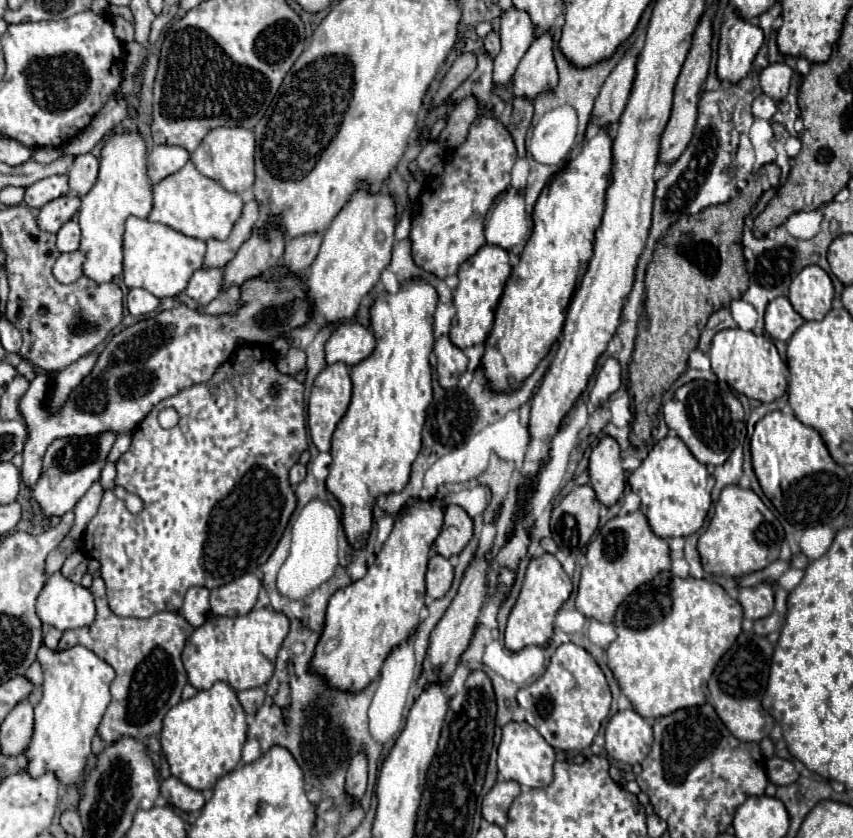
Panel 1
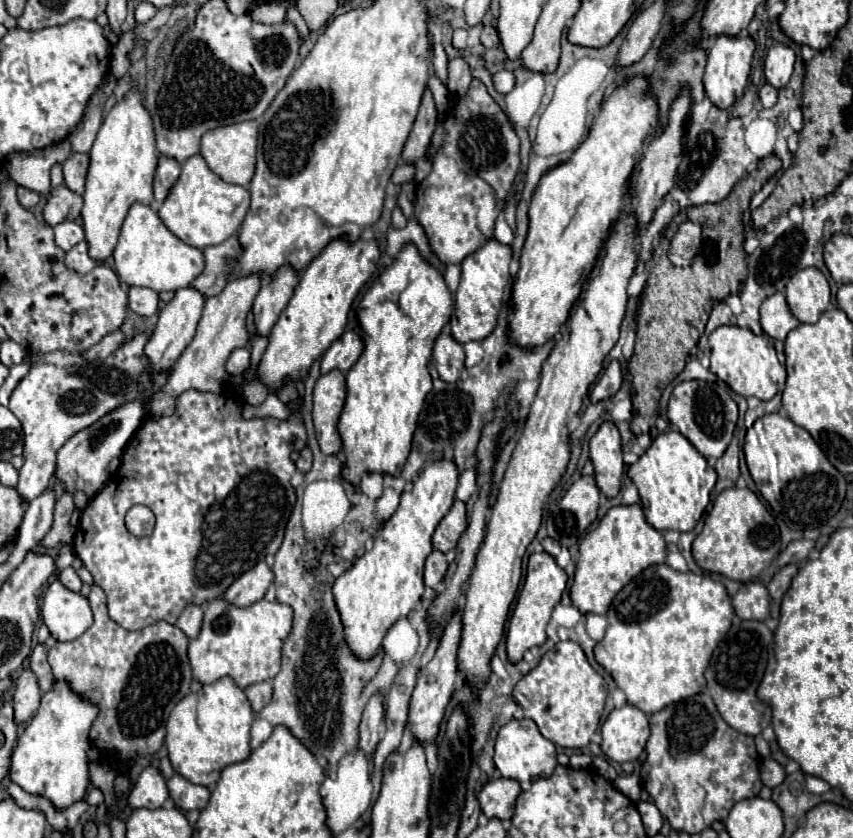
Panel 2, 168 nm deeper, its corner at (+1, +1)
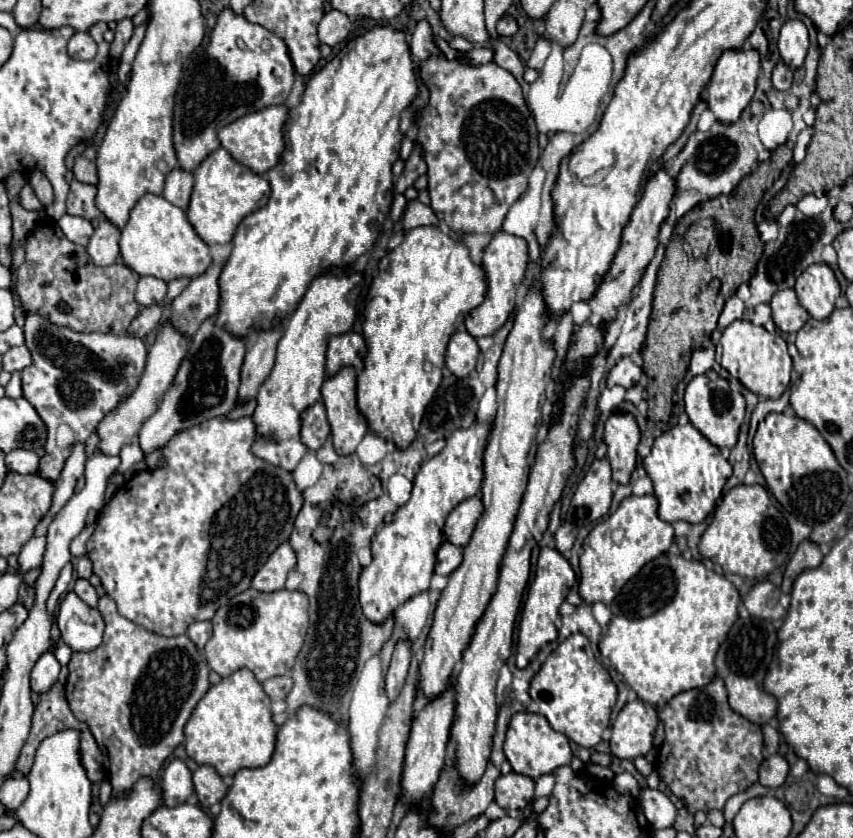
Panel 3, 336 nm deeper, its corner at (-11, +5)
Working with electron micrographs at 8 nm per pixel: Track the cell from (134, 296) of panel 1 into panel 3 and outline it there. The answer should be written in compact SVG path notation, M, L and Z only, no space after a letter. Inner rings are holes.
M141 277L137 291L135 291L135 299L139 305L149 307L153 303L161 303L165 299L167 293L167 283L157 279L157 277Z

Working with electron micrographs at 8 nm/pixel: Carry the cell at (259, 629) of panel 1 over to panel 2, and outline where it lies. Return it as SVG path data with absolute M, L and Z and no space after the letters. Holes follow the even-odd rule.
M215 599L205 607L201 633L189 641L189 661L193 679L207 685L221 677L231 677L241 689L269 681L279 673L281 647L291 631L293 611L277 601L257 601L251 607L235 607L223 599Z

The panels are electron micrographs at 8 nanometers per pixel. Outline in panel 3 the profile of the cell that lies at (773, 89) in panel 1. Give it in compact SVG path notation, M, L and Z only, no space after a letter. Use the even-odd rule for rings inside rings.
M787 19L779 33L779 53L781 59L791 67L797 69L803 65L809 47L809 33L801 19Z

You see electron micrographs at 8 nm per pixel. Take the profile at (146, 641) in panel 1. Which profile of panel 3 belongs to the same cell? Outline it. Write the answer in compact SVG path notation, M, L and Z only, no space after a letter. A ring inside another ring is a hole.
M105 595L99 599L99 613L105 619L103 643L91 653L73 653L69 663L69 679L65 685L67 701L73 715L87 723L105 757L105 771L113 785L113 795L121 797L139 777L159 777L163 761L183 741L183 727L195 705L209 689L209 669L197 647L187 635L161 637L149 633L141 625L121 617L117 605Z

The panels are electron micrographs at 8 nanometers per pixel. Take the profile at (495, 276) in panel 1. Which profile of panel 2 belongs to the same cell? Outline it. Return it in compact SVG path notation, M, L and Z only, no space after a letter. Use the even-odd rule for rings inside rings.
M489 239L475 253L467 255L461 263L461 283L455 293L455 313L451 323L453 337L465 345L467 341L485 339L497 325L497 315L501 311L505 287L509 281L509 263L511 263L511 247Z

